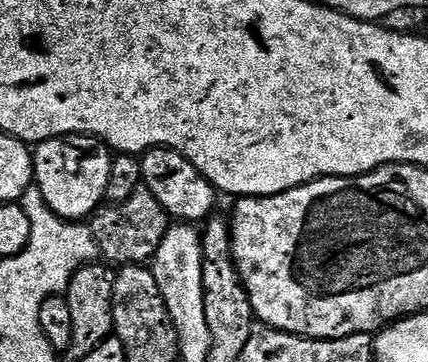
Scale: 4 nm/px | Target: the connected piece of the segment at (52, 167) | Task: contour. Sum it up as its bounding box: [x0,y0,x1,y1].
[32,134,111,221]

